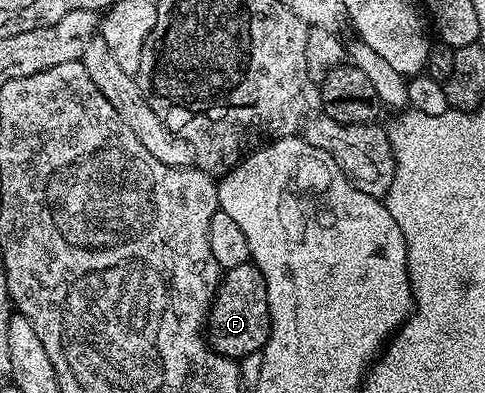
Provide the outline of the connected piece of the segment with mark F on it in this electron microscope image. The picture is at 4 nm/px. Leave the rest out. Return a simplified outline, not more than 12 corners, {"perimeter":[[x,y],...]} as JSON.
{"perimeter":[[251,260],[224,271],[207,337],[234,360],[269,339],[267,280]]}

